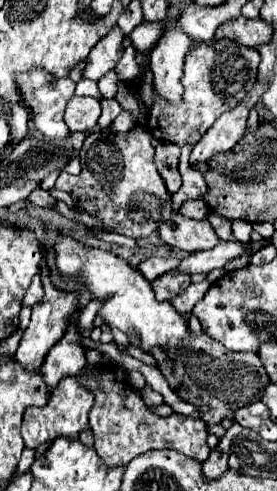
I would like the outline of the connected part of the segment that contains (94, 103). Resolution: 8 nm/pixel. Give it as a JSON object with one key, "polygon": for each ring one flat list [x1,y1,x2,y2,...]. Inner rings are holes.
{"polygon":[[72,96,66,106,66,126,70,132,88,132,100,118,100,102,90,96]]}

